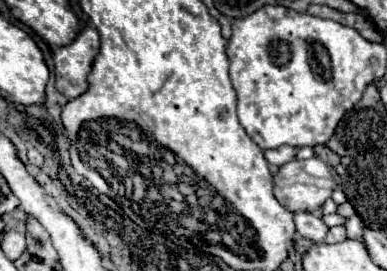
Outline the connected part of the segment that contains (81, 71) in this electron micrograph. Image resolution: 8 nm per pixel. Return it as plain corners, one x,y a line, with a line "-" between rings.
86,27
78,33
78,37
54,51
54,67
56,67
56,89
66,99
76,99
78,95
90,89
88,75
94,67
94,59
100,51
98,31
94,27

